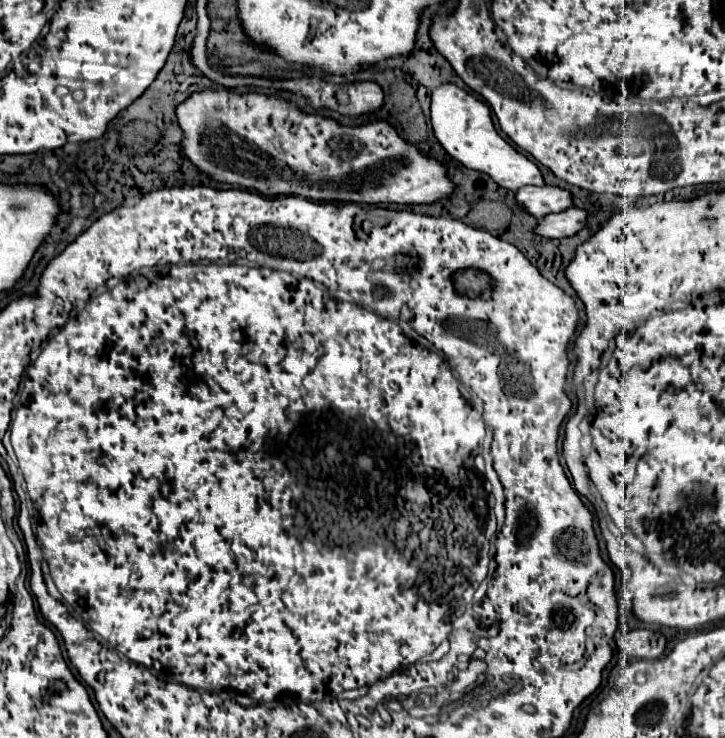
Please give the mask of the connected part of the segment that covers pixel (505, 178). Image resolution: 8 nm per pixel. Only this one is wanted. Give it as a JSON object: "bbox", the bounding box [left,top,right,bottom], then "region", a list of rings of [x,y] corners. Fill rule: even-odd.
{"bbox":[432,85,544,191],"region":[[[442,85],[432,91],[432,129],[444,151],[468,169],[486,173],[494,183],[508,191],[518,191],[524,185],[544,185],[542,173],[536,163],[526,155],[518,153],[508,141],[504,141],[492,123],[490,109],[486,103],[478,101],[474,95],[466,93],[456,85]]]}

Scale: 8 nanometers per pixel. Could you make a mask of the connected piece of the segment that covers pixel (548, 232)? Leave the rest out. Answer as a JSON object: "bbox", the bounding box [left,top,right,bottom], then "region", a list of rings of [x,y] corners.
{"bbox":[532,207,586,239],"region":[[[570,207],[560,213],[544,215],[538,221],[538,225],[532,229],[532,233],[546,239],[564,239],[576,235],[584,225],[586,225],[586,211],[578,207]]]}

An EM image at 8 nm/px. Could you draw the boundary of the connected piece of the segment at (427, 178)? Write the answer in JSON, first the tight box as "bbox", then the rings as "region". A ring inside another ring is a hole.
{"bbox":[178,89,452,205],"region":[[[208,89],[196,95],[190,95],[178,109],[178,123],[184,131],[184,155],[204,173],[208,173],[212,179],[222,181],[222,183],[232,183],[236,187],[244,187],[244,189],[252,189],[258,191],[262,195],[298,195],[310,201],[354,201],[354,203],[364,203],[364,205],[380,205],[380,203],[400,203],[400,205],[410,205],[410,203],[434,203],[438,199],[442,199],[444,195],[448,195],[448,191],[452,191],[452,183],[448,183],[448,177],[444,175],[444,167],[440,167],[440,163],[432,163],[432,159],[428,159],[426,155],[422,155],[414,145],[410,145],[408,141],[404,141],[402,137],[398,137],[396,129],[390,127],[384,121],[372,121],[372,123],[364,123],[358,127],[344,127],[338,125],[332,119],[320,117],[320,115],[304,115],[302,111],[298,111],[292,103],[276,97],[276,95],[260,95],[260,93],[246,93],[240,95],[236,91],[228,91],[228,89]]]}

